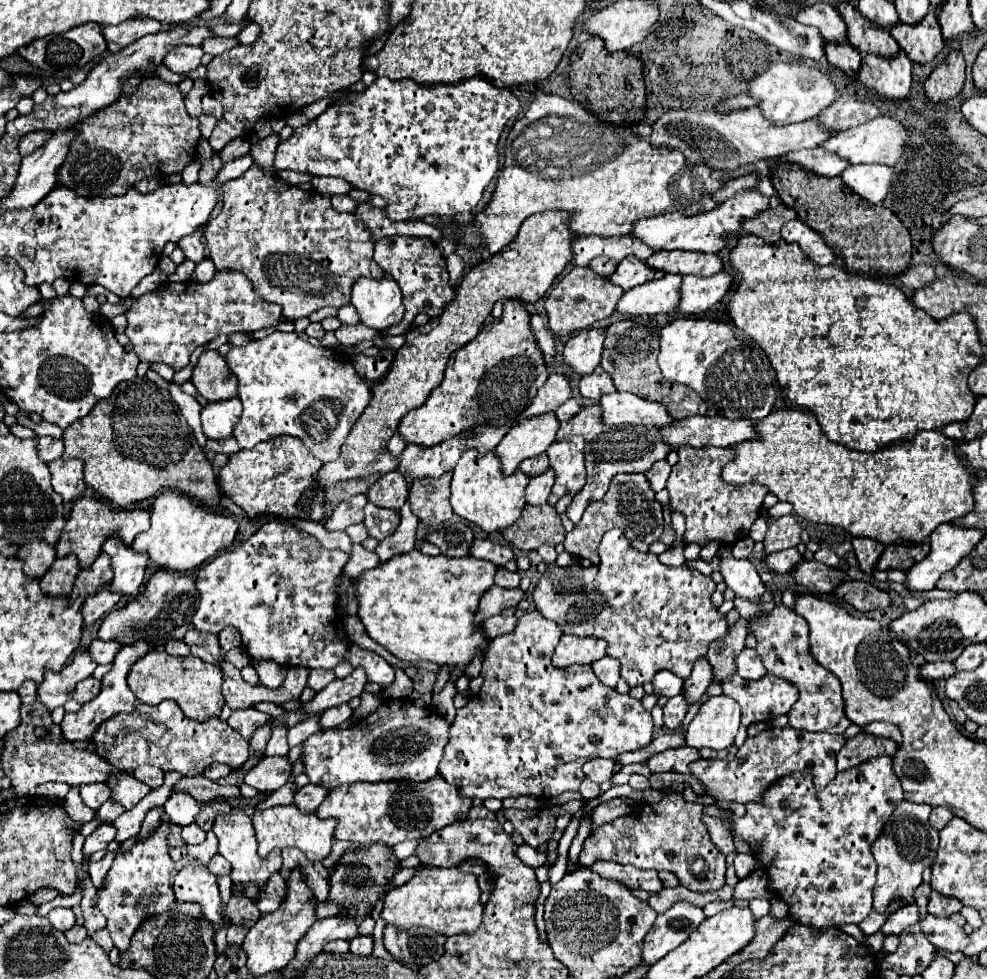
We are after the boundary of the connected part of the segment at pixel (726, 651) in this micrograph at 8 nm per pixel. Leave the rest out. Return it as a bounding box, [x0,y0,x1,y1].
[708,618,748,682]

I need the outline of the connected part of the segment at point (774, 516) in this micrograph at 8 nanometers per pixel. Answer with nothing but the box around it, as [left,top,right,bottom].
[768,501,793,522]

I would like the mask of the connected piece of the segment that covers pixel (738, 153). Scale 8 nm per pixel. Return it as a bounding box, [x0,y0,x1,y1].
[650,108,836,172]

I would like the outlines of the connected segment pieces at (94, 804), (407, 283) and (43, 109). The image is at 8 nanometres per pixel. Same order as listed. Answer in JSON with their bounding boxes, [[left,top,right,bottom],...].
[[80,784,112,810],[374,236,454,336],[30,24,216,132]]

